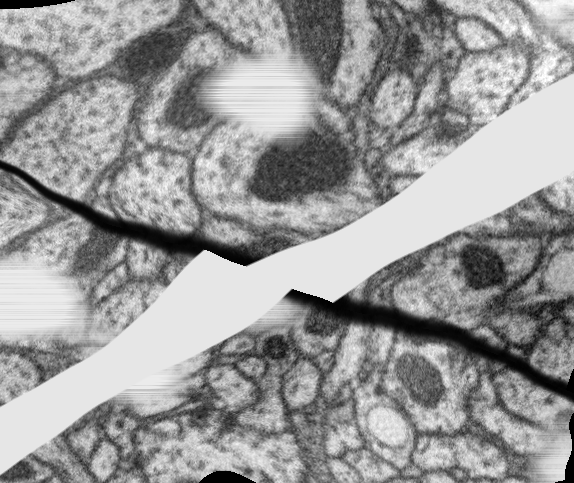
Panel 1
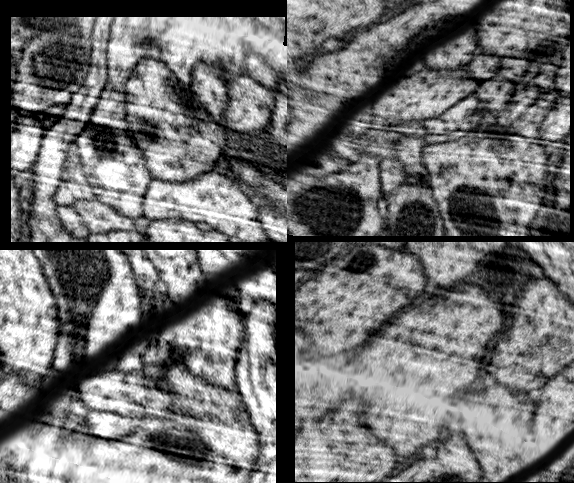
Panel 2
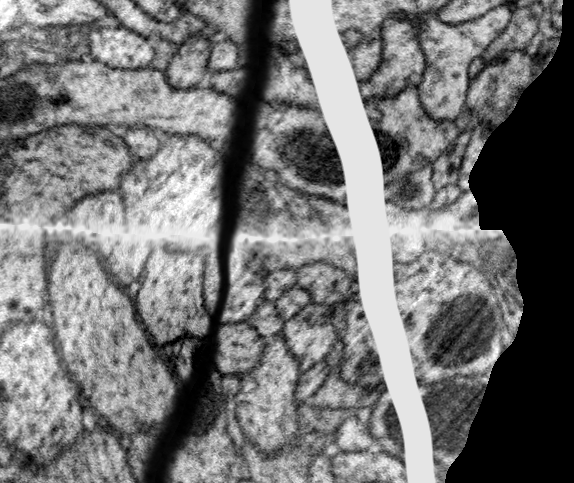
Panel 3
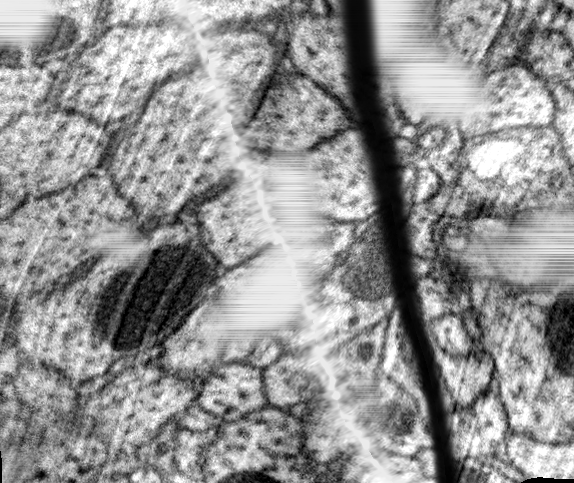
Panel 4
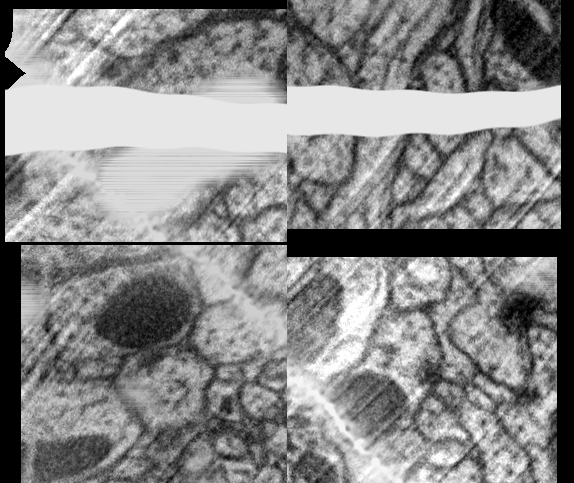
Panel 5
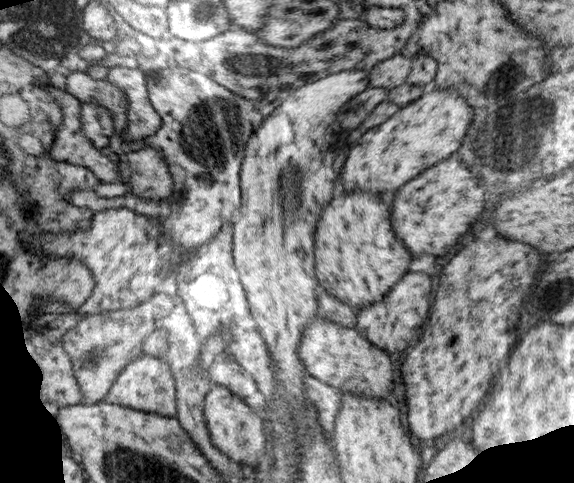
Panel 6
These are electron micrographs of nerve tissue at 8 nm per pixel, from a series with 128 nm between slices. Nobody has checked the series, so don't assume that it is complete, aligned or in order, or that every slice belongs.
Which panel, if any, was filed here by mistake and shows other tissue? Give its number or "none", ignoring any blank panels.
none

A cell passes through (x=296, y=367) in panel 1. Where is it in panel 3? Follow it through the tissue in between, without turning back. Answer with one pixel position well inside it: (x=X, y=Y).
(x=407, y=242)

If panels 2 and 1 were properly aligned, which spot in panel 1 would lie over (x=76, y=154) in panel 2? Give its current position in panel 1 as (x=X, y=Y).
(x=347, y=407)

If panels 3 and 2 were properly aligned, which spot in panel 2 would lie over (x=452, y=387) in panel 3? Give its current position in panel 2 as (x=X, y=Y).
(x=433, y=222)

